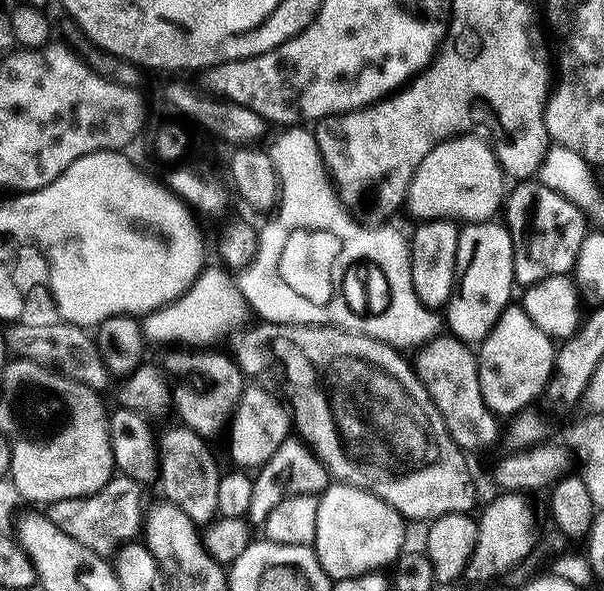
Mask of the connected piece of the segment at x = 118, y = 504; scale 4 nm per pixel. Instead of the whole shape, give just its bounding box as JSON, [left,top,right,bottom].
[46,474,145,557]

